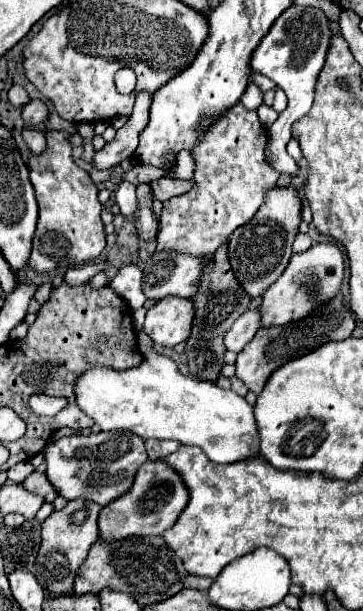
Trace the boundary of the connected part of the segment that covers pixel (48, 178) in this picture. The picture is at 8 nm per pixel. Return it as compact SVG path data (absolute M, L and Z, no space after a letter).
M75 128L67 132L47 132L47 148L39 156L31 156L29 172L31 172L31 184L35 188L35 198L39 202L39 222L37 232L33 238L33 252L29 256L27 266L33 268L39 274L45 274L49 270L55 270L59 266L79 266L89 260L95 260L105 250L105 226L101 222L101 202L97 198L97 186L91 180L91 176L81 170L73 158L71 158L71 144L69 134L73 134Z

